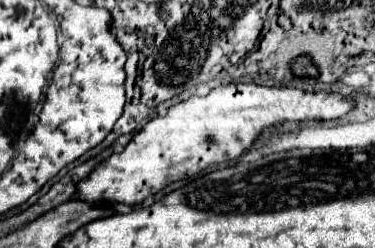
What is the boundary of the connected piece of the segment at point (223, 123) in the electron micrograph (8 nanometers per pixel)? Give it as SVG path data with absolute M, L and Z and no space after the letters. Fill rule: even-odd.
M254 83L218 85L206 97L190 97L172 105L166 115L150 119L122 153L114 153L102 161L90 177L78 183L78 199L134 205L184 177L194 177L212 165L238 159L260 137L262 129L284 121L332 121L352 109L352 97L334 91L302 91L296 87L264 87Z

